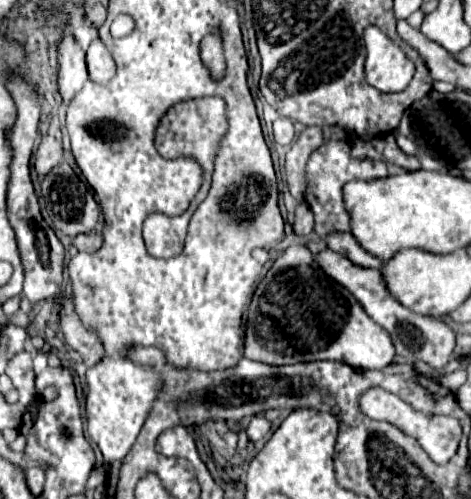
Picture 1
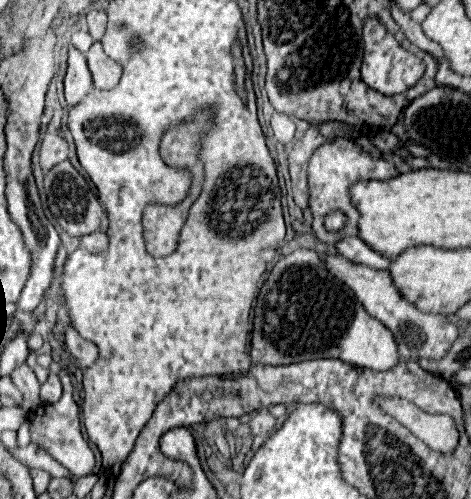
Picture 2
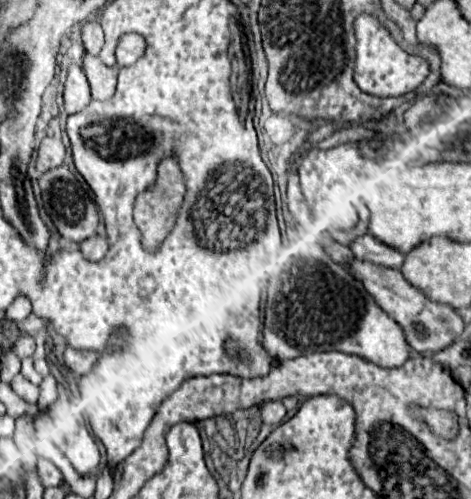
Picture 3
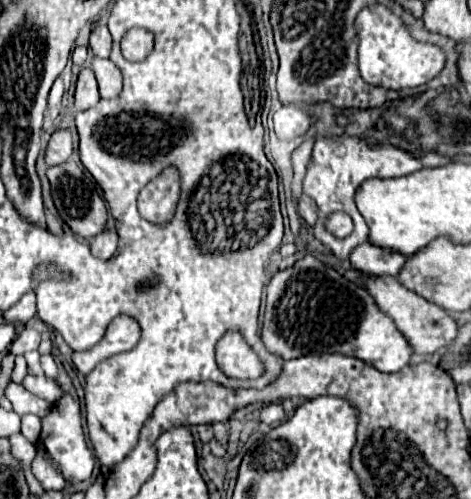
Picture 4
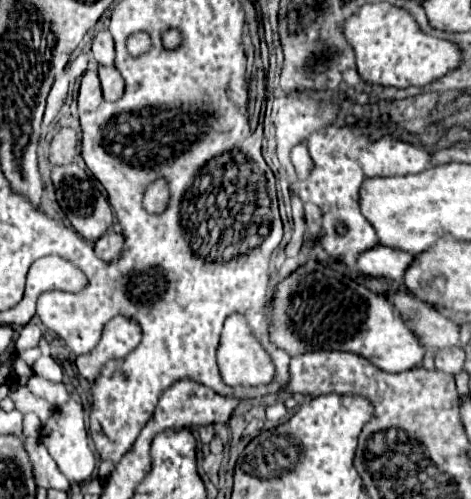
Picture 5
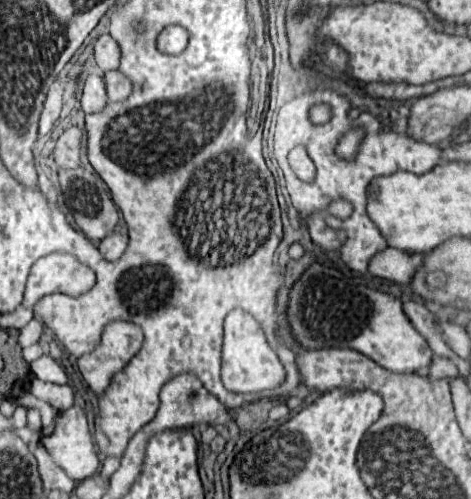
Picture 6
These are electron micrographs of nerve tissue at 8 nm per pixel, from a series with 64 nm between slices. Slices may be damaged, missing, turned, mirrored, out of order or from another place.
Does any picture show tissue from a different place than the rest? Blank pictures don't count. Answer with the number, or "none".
none

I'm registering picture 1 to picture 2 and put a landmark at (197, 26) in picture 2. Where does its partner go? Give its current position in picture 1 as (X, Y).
(197, 26)

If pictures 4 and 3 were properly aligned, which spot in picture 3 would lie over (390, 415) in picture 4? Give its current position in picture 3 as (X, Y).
(396, 410)

